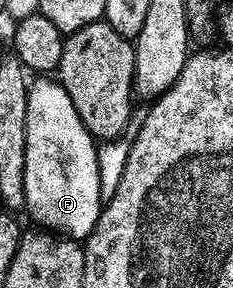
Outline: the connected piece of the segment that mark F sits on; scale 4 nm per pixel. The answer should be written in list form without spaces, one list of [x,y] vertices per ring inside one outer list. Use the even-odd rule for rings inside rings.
[[[40,78],[30,88],[28,97],[28,151],[25,168],[25,201],[27,213],[40,228],[59,235],[68,235],[79,243],[88,240],[97,229],[104,212],[100,152],[94,137],[79,119],[71,97],[62,86],[50,78]]]

